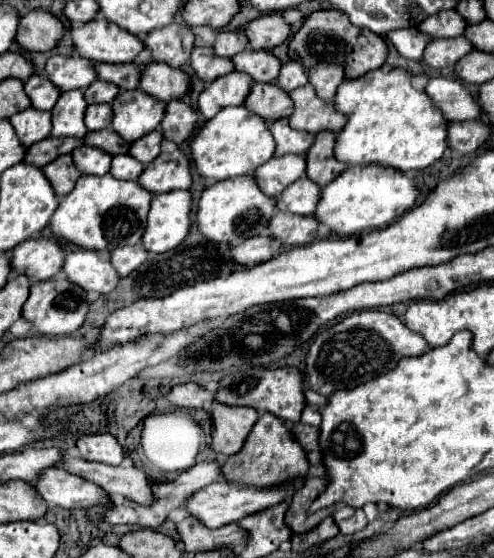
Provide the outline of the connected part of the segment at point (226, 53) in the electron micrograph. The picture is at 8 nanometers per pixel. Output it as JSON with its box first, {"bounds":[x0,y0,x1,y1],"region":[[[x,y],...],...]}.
{"bounds":[214,31,248,57],"region":[[[220,31],[214,49],[220,57],[234,57],[248,47],[248,37],[242,31]]]}

